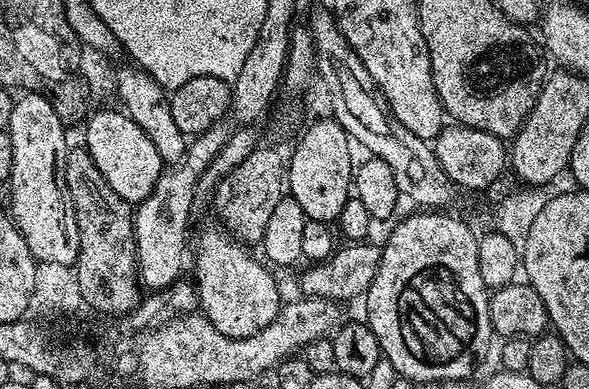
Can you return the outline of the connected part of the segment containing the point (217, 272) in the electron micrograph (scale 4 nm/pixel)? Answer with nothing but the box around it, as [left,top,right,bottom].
[195,229,283,338]

